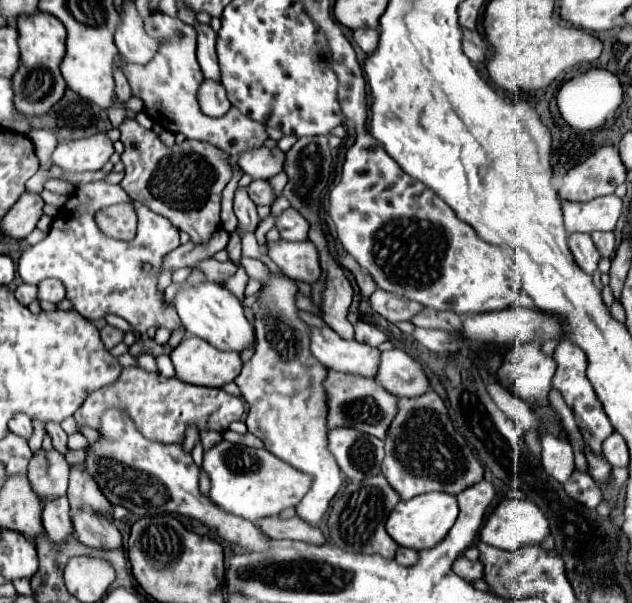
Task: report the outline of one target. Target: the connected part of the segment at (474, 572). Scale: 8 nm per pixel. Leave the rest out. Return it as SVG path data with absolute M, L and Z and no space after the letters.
M458 556L456 562L454 562L454 566L452 566L452 570L454 570L458 576L462 576L464 580L468 580L468 582L482 578L482 574L484 574L482 562L480 562L480 560L472 562L472 560L468 560L466 556Z

